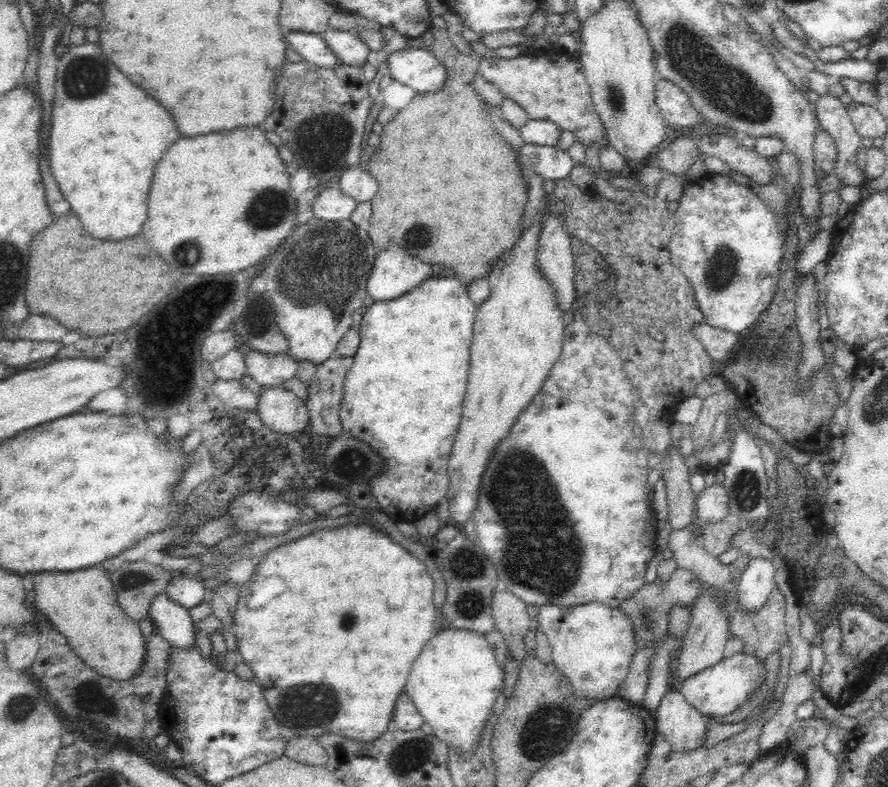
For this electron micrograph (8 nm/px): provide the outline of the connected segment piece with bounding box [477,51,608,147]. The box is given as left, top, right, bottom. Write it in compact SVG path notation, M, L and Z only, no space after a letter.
M563 51L556 62L548 61L546 56L521 54L510 60L500 56L483 57L477 66L477 74L498 88L500 94L521 106L531 119L548 119L560 130L570 130L586 147L598 140L598 145L608 145L599 114L594 110L589 84L583 74L583 66Z

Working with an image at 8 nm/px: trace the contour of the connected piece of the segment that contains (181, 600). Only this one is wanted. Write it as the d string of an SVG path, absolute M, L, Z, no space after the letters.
M177 570L168 581L165 591L170 599L189 610L206 597L204 583L200 577L192 575L192 570L190 573Z

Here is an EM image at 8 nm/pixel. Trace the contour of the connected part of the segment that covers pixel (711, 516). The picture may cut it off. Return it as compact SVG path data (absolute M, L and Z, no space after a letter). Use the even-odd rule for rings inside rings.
M706 487L695 499L695 518L698 526L722 522L728 516L727 490L719 487Z

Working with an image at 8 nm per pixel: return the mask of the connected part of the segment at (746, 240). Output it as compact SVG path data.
M707 170L683 187L679 206L674 212L675 229L667 248L671 254L672 265L690 283L705 324L730 333L746 332L770 306L777 290L785 242L780 221L749 186L735 183L729 175L720 176Z

